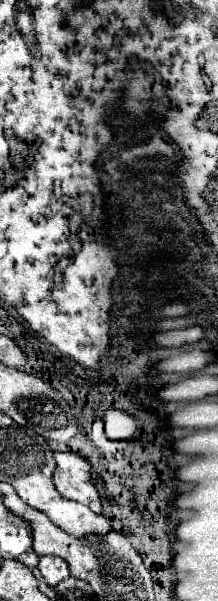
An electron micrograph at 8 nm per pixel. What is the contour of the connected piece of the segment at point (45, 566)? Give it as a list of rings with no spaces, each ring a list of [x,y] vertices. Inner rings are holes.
[[[46,555],[46,557],[40,557],[40,563],[38,563],[38,569],[44,577],[44,581],[48,585],[58,585],[60,581],[64,581],[66,577],[70,577],[70,569],[68,569],[68,563],[62,561],[60,557],[56,555]]]

